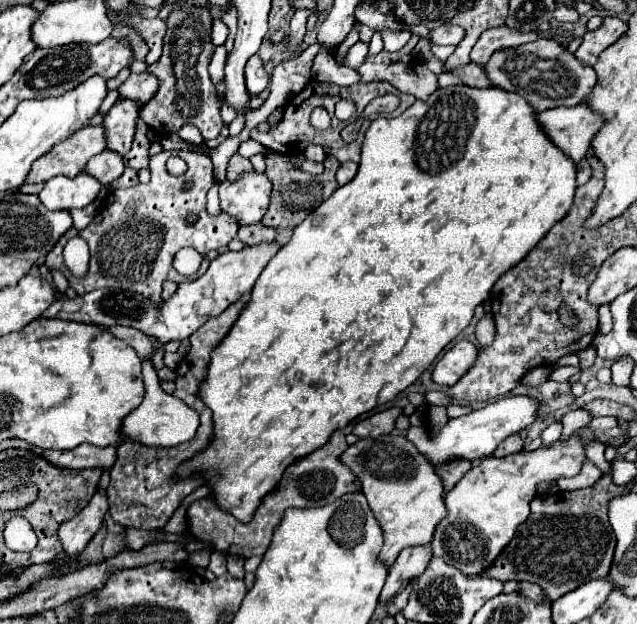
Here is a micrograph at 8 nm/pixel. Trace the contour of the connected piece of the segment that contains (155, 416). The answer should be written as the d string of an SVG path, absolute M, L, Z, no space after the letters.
M142 360L142 374L144 374L144 384L146 384L146 396L144 402L130 412L130 416L126 416L126 420L122 422L122 432L126 436L130 436L130 440L134 442L142 442L146 446L162 446L160 438L166 436L166 446L176 446L182 444L186 440L192 440L194 432L198 430L198 412L194 412L194 408L190 408L188 404L182 404L182 400L178 400L172 394L166 394L160 388L160 378L152 366L152 360Z

